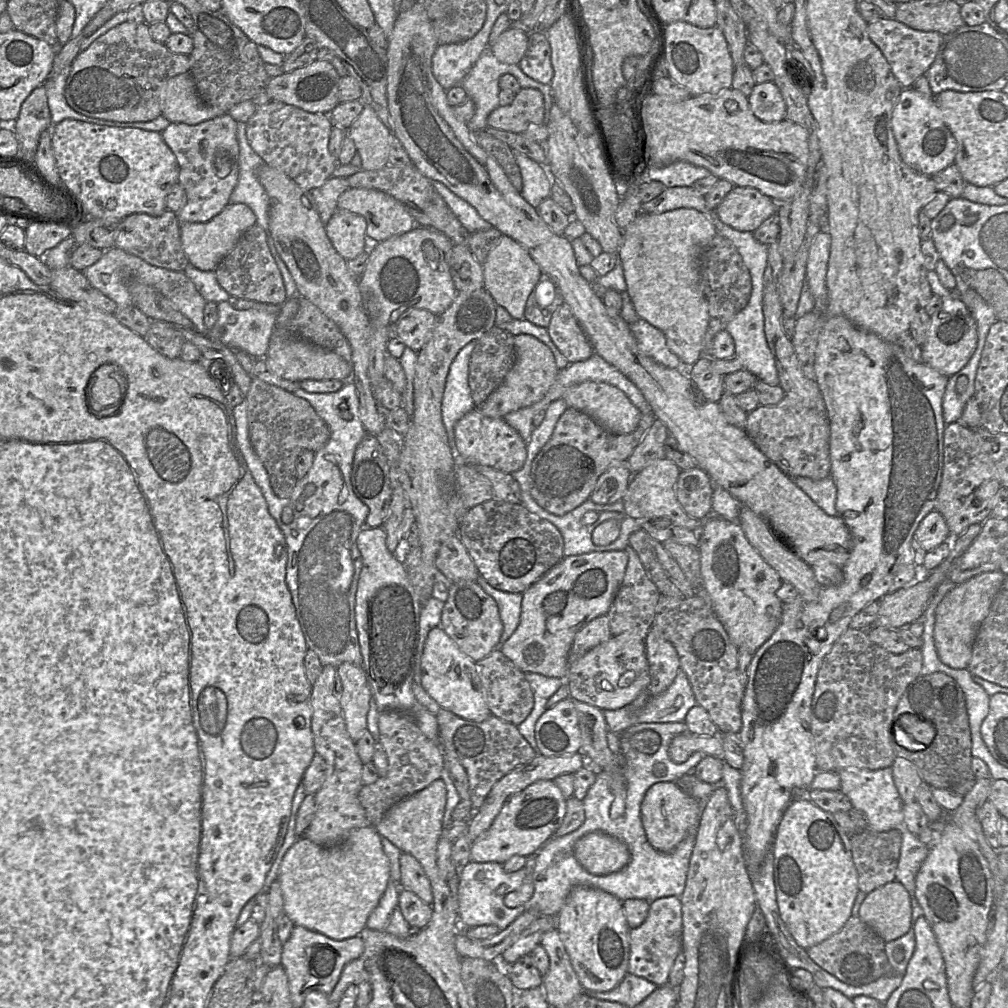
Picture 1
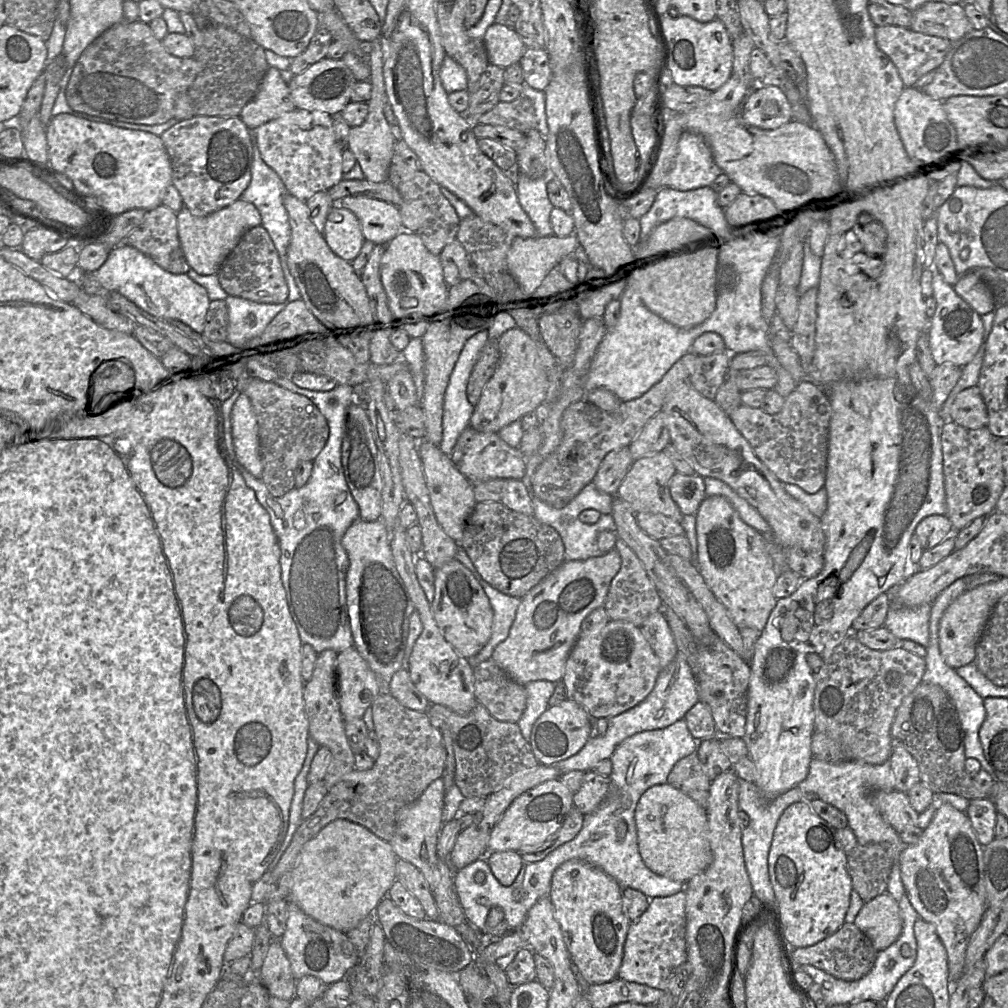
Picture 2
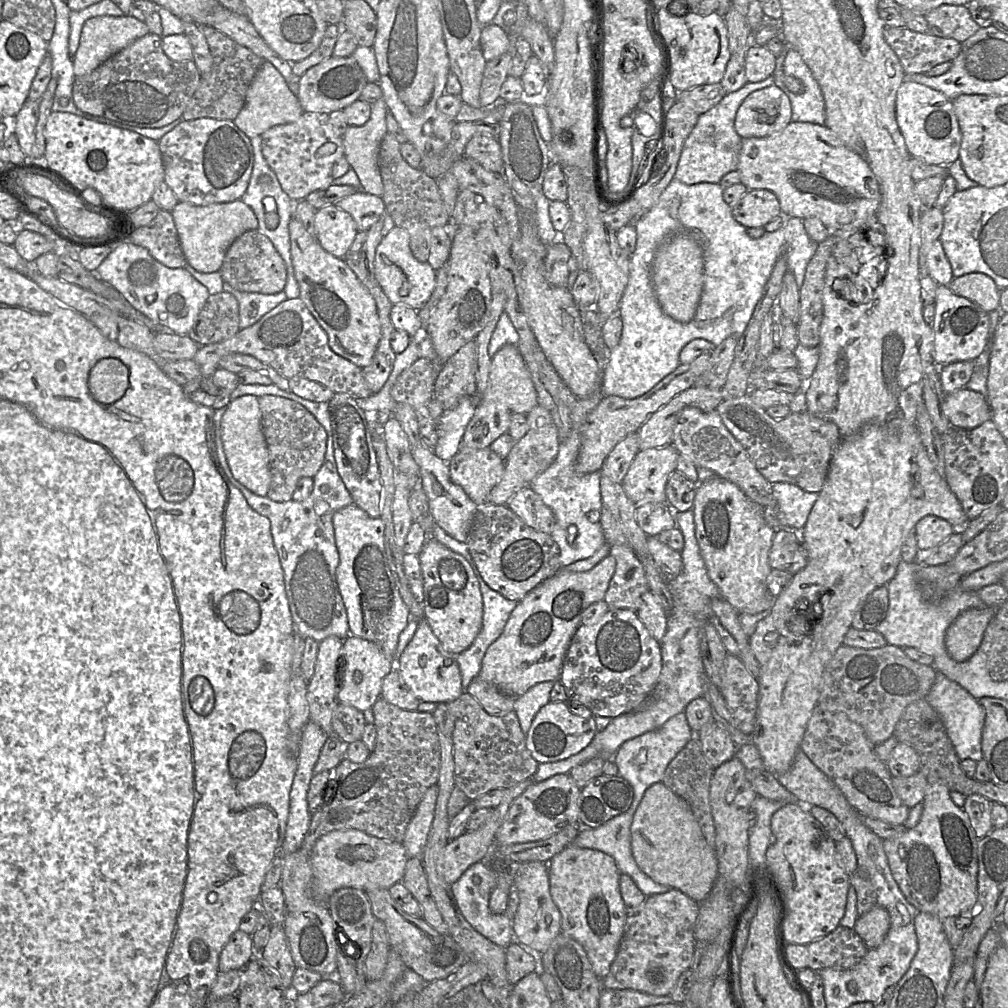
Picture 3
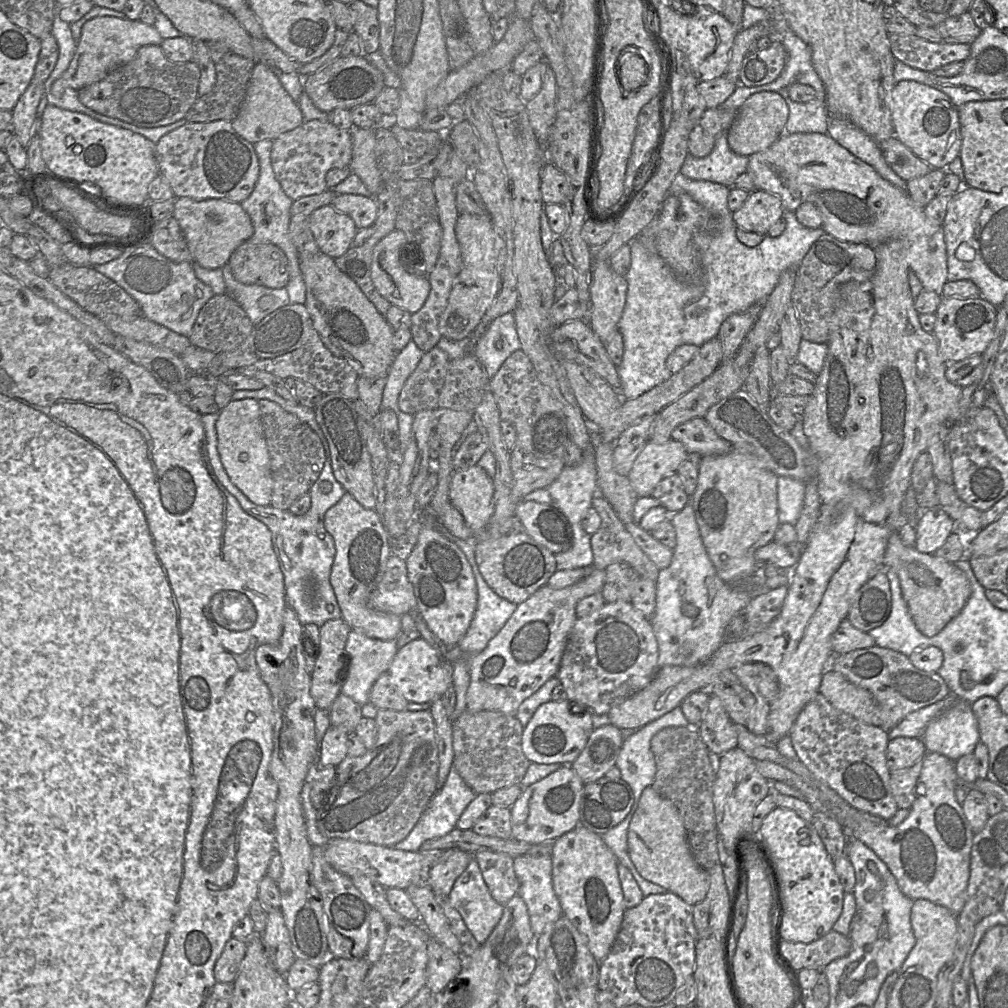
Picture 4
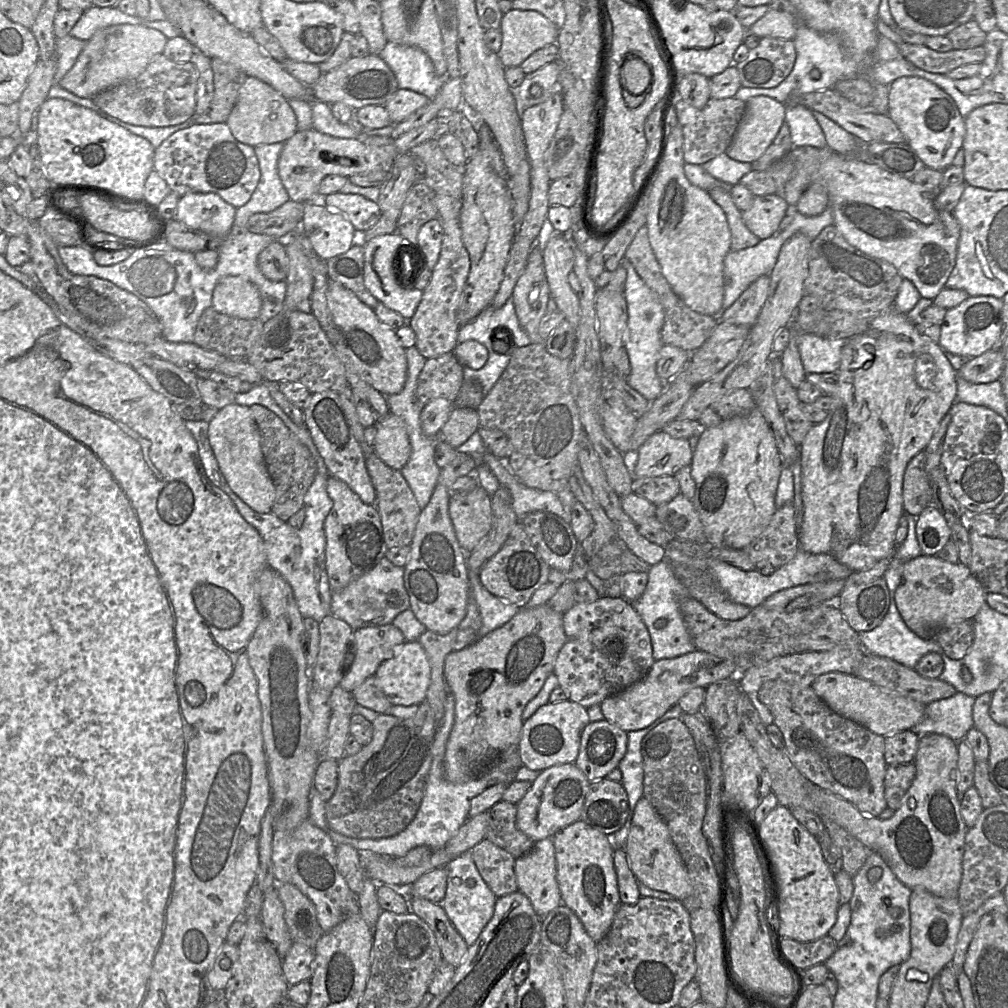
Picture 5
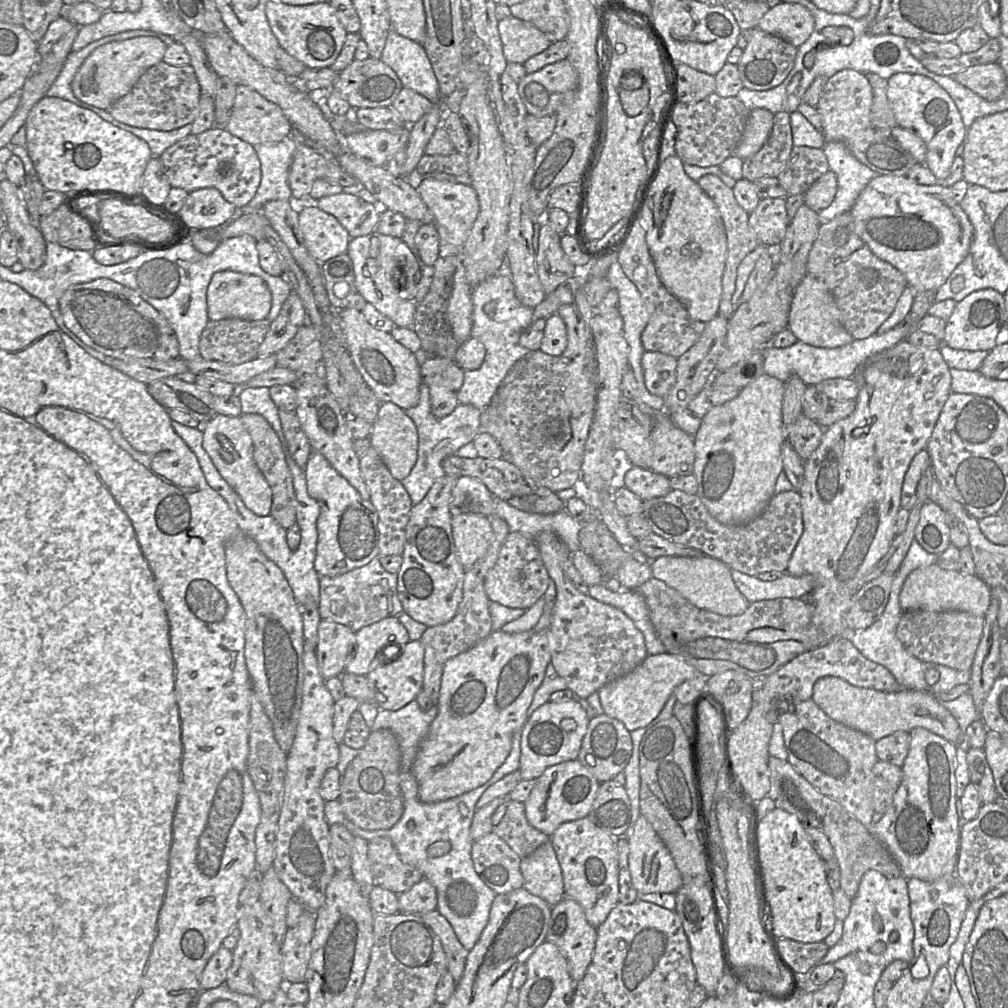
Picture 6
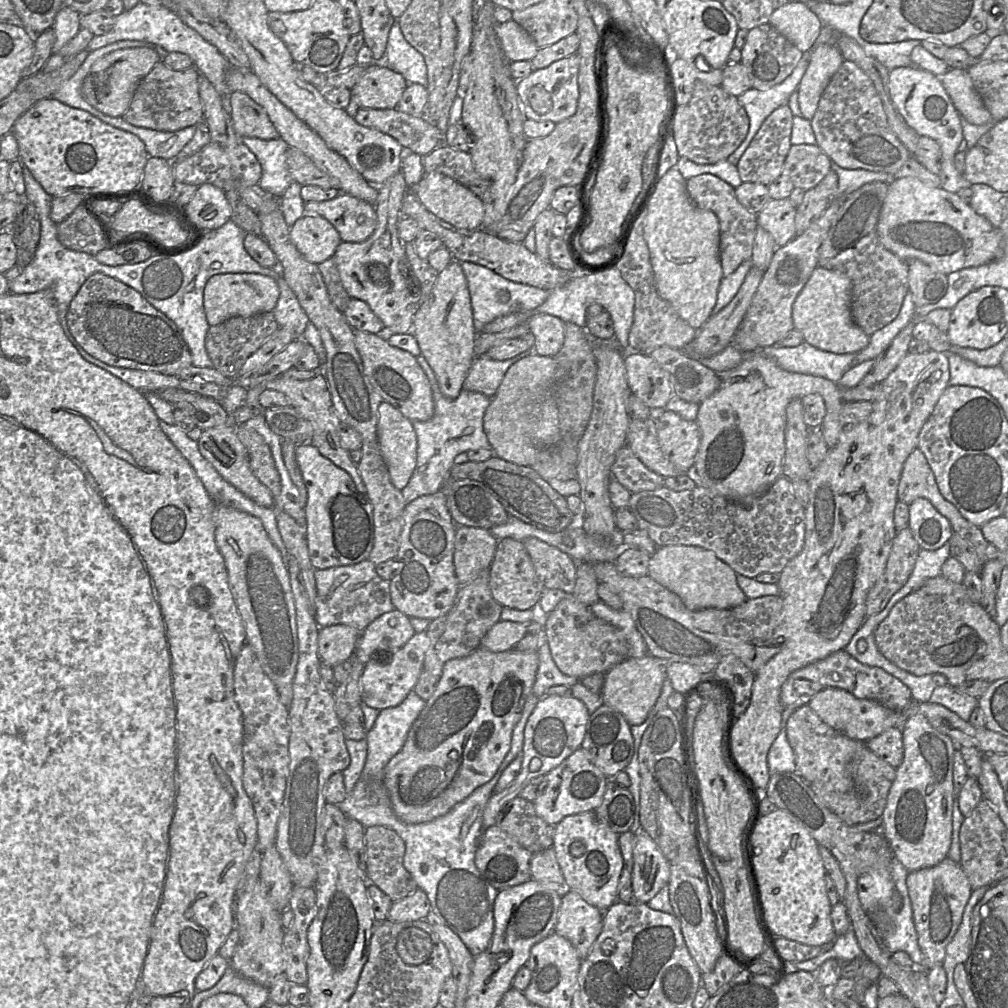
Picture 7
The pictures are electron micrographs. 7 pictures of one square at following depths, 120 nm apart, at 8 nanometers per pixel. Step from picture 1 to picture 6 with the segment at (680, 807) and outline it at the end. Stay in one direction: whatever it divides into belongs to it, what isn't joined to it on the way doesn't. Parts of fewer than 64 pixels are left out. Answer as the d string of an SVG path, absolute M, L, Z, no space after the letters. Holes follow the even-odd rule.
M639 815L632 831L626 835L629 845L628 867L631 881L639 894L676 893L683 885L683 878L658 834L648 820Z

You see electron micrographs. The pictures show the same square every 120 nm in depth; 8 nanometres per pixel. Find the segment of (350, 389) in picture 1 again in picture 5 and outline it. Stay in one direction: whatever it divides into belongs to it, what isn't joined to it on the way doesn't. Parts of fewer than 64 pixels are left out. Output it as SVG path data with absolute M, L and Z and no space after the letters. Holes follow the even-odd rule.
M264 383L256 384L246 393L236 394L235 403L244 406L262 405L274 412L289 428L289 430L309 449L317 466L317 473L305 497L303 509L305 519L301 528L294 528L288 522L279 519L274 513L258 513L246 505L229 487L223 476L218 461L209 443L209 423L206 421L185 421L198 444L199 456L204 471L210 481L221 489L233 502L240 515L260 534L266 550L267 565L286 579L290 584L296 599L299 611L304 618L312 618L320 622L324 617L331 615L332 591L326 570L326 537L324 522L332 509L333 501L327 493L327 481L330 477L328 468L319 454L309 430L306 426L296 425L278 406Z

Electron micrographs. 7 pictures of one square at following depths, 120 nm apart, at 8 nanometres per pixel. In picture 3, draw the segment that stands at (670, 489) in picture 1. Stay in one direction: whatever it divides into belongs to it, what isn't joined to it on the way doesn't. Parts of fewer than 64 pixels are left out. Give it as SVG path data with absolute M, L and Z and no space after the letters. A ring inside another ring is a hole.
M673 444L640 450L621 483L627 497L636 505L667 503L665 488L679 455Z

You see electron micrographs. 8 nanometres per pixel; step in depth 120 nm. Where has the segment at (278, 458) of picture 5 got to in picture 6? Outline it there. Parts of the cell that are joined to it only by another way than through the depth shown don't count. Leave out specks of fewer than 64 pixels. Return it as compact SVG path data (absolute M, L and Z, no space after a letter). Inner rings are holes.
M256 413L242 414L240 419L252 438L255 463L272 490L270 515L281 527L288 531L296 524L296 494L293 476L289 469L281 441L275 430L262 415Z

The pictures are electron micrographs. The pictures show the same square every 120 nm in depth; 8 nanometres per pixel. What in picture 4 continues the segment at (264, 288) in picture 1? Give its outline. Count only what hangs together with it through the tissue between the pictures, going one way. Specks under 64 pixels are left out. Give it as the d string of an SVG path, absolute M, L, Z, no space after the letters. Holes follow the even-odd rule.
M243 242L231 254L228 265L234 278L246 285L285 288L290 279L290 263L285 253L272 243Z

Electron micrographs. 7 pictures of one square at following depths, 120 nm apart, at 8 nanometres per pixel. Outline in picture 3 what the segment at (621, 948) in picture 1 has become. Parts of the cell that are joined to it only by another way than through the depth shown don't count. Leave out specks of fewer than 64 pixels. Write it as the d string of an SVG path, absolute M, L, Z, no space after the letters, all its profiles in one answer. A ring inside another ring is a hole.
M568 845L548 862L549 890L561 914L561 932L576 940L585 950L592 969L600 979L606 976L623 934L626 912L619 891L619 876L614 859L599 850Z

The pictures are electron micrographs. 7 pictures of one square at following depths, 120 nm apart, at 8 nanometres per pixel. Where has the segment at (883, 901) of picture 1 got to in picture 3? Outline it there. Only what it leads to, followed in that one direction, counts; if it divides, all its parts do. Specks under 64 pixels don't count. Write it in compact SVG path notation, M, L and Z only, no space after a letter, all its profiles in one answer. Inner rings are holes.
M875 905L869 912L857 918L853 929L868 949L874 949L882 944L889 928L889 913Z

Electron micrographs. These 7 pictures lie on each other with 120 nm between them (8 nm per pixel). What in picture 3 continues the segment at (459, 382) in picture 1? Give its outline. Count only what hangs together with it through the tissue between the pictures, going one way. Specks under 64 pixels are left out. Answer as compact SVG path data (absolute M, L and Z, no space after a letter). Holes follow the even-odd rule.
M465 396L454 409L444 411L438 422L439 440L434 449L440 459L449 463L459 451L465 430L475 410L470 397Z

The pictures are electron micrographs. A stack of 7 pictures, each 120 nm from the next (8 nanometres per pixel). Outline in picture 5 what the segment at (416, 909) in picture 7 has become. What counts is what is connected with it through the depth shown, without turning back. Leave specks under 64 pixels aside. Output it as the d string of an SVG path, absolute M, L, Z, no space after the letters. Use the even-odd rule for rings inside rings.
M446 867L435 868L423 874L414 884L403 892L410 898L417 897L441 904L447 888Z

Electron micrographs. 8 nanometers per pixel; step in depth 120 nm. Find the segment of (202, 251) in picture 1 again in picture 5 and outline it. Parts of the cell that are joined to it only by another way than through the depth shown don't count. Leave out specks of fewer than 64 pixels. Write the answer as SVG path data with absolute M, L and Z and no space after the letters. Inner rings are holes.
M188 193L180 197L176 219L186 226L225 239L236 215L236 208L216 193Z

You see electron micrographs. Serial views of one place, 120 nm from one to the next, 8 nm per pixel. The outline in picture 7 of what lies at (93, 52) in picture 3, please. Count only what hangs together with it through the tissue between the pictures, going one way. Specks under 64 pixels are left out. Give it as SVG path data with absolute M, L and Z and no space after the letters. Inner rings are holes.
M150 48L115 50L98 59L91 66L82 82L82 97L102 113L111 117L122 117L129 107L137 85L159 61L160 56Z

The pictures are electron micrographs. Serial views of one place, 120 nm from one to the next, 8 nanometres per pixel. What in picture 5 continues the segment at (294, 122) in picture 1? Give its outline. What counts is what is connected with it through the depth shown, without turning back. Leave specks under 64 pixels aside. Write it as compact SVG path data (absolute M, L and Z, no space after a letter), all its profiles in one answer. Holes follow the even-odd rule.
M314 128L298 130L284 143L278 161L280 179L287 190L289 198L296 202L311 202L319 195L322 180L328 175L351 177L376 171L389 171L370 150L361 138L336 138L321 133Z

